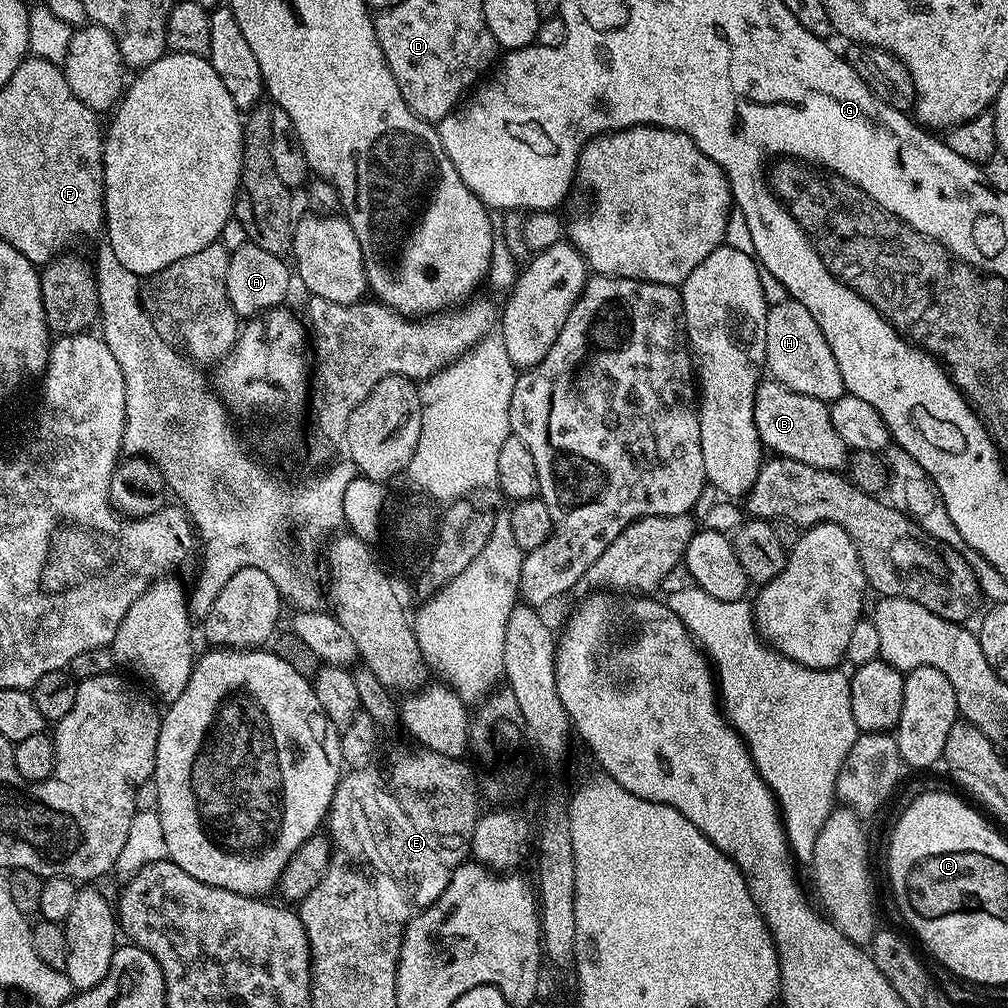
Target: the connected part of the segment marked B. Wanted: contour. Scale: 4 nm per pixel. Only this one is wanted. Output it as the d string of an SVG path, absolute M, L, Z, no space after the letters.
M761 379L756 387L754 422L761 445L776 456L789 456L791 460L806 462L806 466L821 468L827 472L843 469L850 460L850 449L831 424L829 405L818 398L798 394L777 380Z

